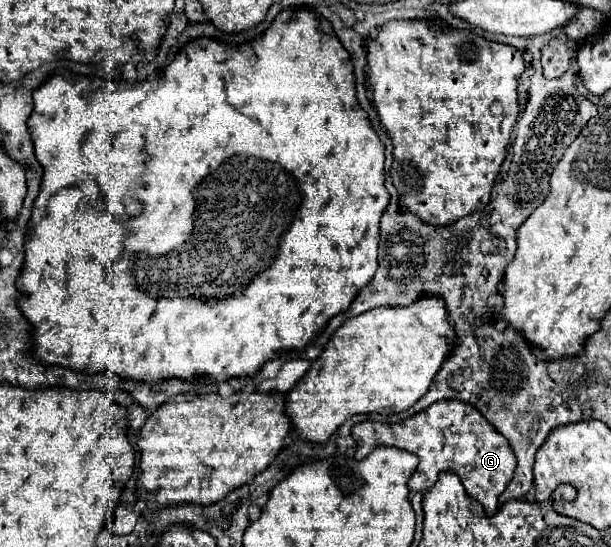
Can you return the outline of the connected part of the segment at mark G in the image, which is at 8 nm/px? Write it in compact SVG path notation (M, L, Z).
M457 400L435 402L427 410L397 424L381 424L373 420L359 422L353 426L351 436L357 442L355 460L363 460L369 452L381 446L393 446L415 454L419 458L419 468L409 480L409 488L415 492L429 490L437 482L439 472L457 474L467 496L481 502L487 516L497 512L499 496L507 488L515 470L515 454L509 442L473 406Z

